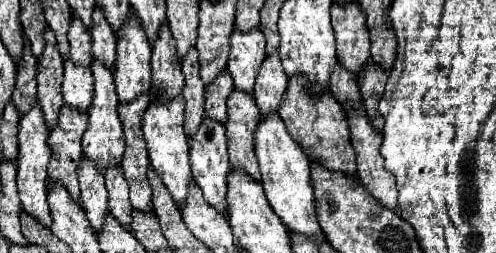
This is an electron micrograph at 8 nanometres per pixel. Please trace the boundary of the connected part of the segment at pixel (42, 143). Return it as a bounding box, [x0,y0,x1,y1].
[16,102,50,226]

